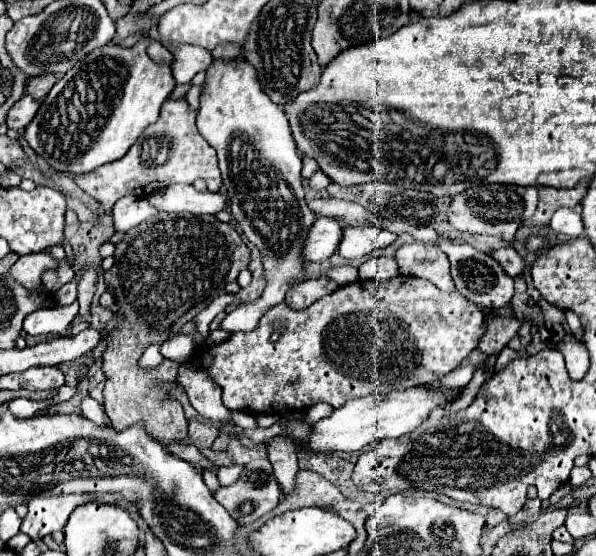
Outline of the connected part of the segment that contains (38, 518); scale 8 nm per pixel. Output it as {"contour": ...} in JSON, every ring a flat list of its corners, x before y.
{"contour":[[91,492,91,494,59,494,59,496,37,496,29,500,29,512,23,518,21,532,31,536,31,540,43,538,47,534,53,534,57,530,63,530,71,512,87,502,99,502,99,504,111,504,125,508,129,514,137,516,139,506,131,502,129,498,113,492]]}

